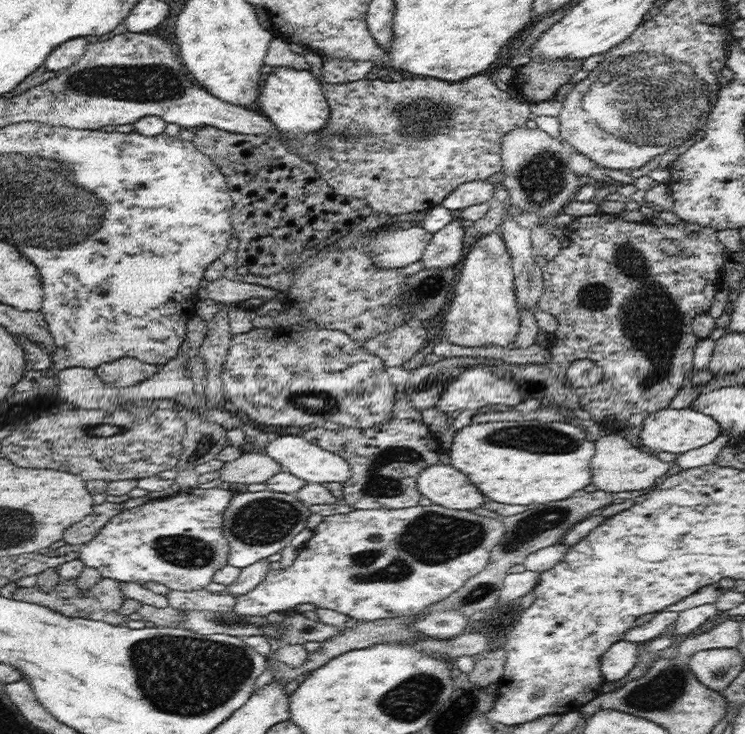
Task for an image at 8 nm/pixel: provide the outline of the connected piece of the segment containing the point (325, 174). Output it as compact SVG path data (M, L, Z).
M306 51L304 58L311 66L310 73L323 84L323 93L330 104L331 113L327 125L321 131L300 137L297 145L288 145L314 165L320 176L338 194L365 199L372 212L385 211L390 215L398 215L428 211L441 205L460 184L487 180L502 169L502 137L508 131L525 126L530 118L530 102L512 98L491 73L478 73L454 82L432 77L389 82L364 77L332 84L322 78L324 60L321 56Z

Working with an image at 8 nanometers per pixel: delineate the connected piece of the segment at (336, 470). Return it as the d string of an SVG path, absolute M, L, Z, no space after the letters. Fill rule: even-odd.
M278 436L266 444L265 453L270 458L275 458L283 469L288 470L307 483L324 484L331 482L343 484L351 475L350 465L339 454L328 452L316 444L307 442L300 436Z

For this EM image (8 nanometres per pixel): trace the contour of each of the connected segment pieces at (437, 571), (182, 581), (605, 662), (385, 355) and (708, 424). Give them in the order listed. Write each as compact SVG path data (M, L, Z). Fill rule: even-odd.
M436 504L430 506L414 506L398 509L373 509L373 510L352 510L348 514L331 514L323 517L322 522L313 529L312 537L299 548L299 554L293 564L285 569L271 569L266 578L254 590L246 594L239 594L236 597L236 604L233 611L242 616L267 616L270 612L288 612L294 610L294 606L309 602L317 608L328 608L342 611L356 620L377 621L380 619L398 618L403 616L417 615L431 604L440 602L455 593L469 578L472 578L488 564L491 557L491 550L500 542L504 536L505 524L502 519L494 519L480 516L473 511L451 510Z
M212 484L180 490L172 497L154 499L143 506L125 509L115 514L90 542L81 544L75 555L86 567L99 570L103 578L141 585L150 581L160 582L171 590L184 592L203 589L213 581L214 573L227 565L230 545L222 532L223 514L232 504L235 493L232 489L225 490Z
M620 640L601 656L601 671L608 682L624 678L638 661L637 644Z
M403 323L363 343L370 353L382 359L386 367L396 367L410 361L426 340L426 329L417 324Z
M665 408L658 412L648 414L644 418L644 427L639 434L643 449L649 452L672 452L672 454L680 454L688 452L695 448L700 448L710 442L714 442L718 436L721 436L720 426L714 418L706 414L702 414L691 408Z

